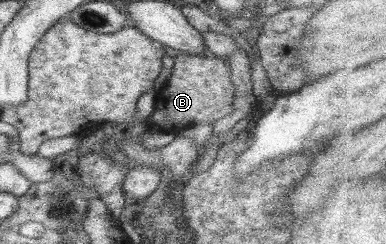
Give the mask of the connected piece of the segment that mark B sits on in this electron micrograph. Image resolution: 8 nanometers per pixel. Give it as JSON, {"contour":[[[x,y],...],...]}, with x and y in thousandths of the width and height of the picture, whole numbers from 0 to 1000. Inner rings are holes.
{"contour":[[[446,217],[448,291],[427,352],[404,377],[399,447],[394,467],[373,484],[373,508],[402,533],[459,549],[513,500],[552,508],[604,451],[606,352],[578,250],[544,225],[516,234],[484,217]]]}

